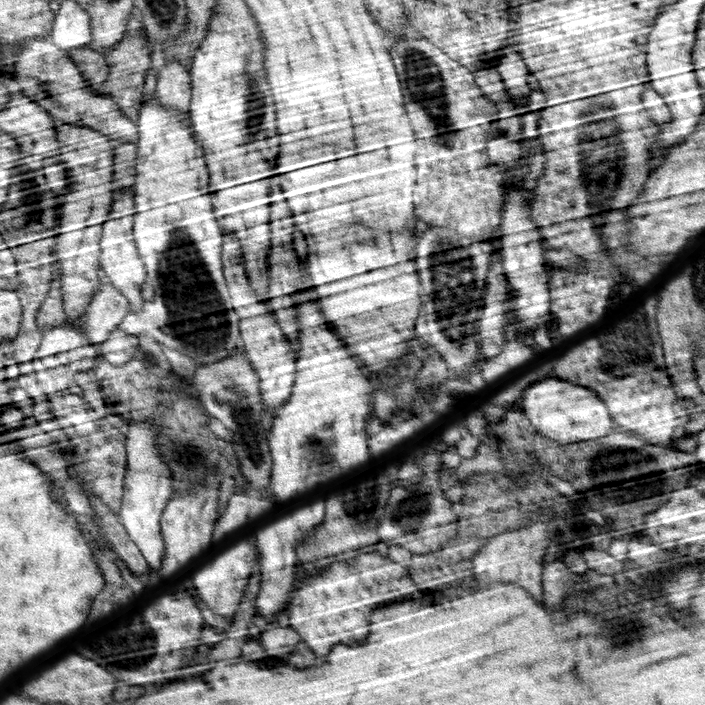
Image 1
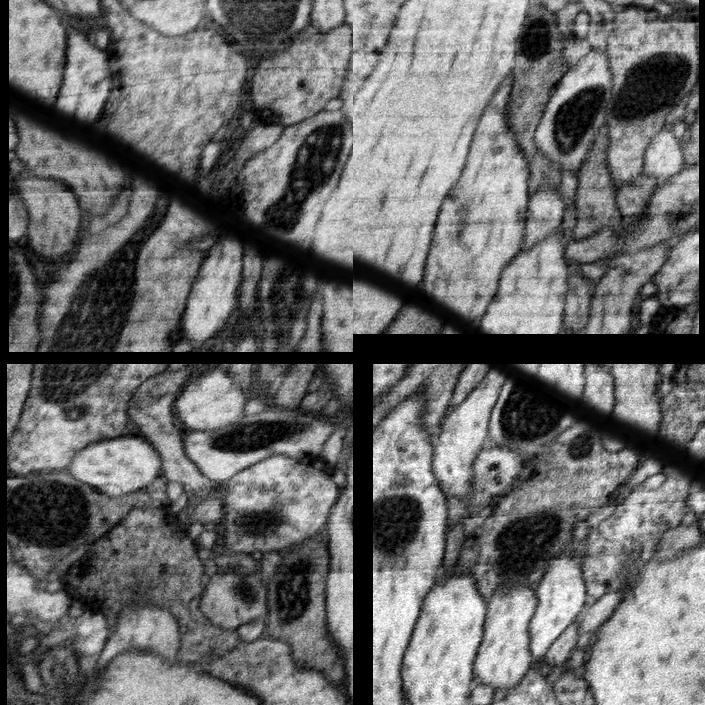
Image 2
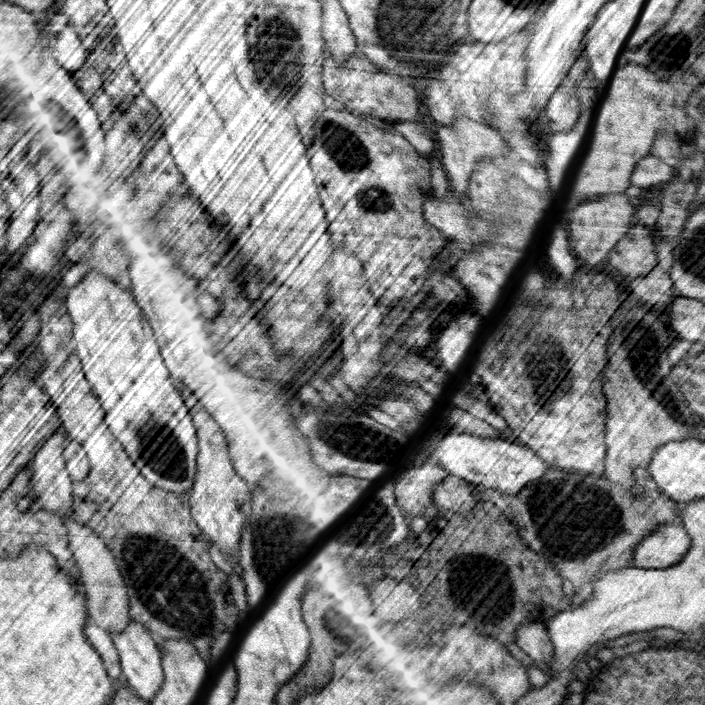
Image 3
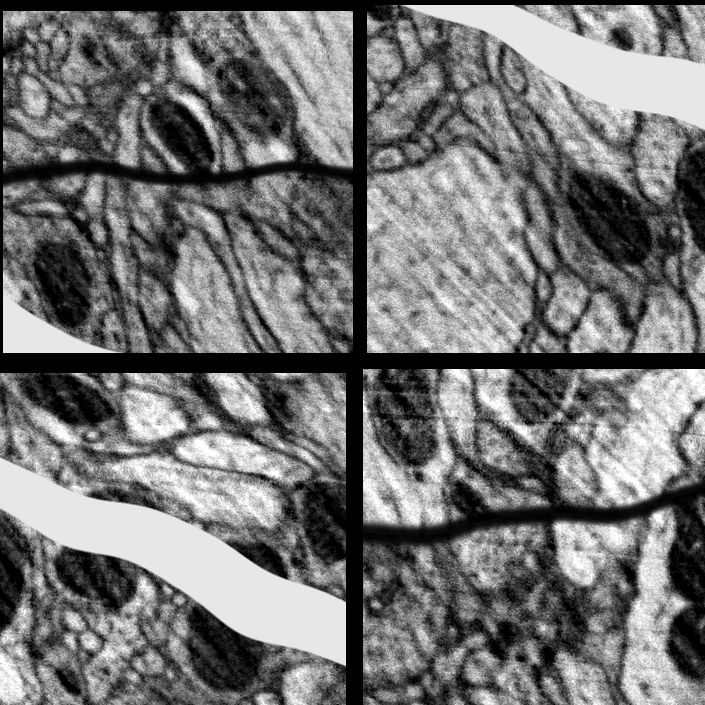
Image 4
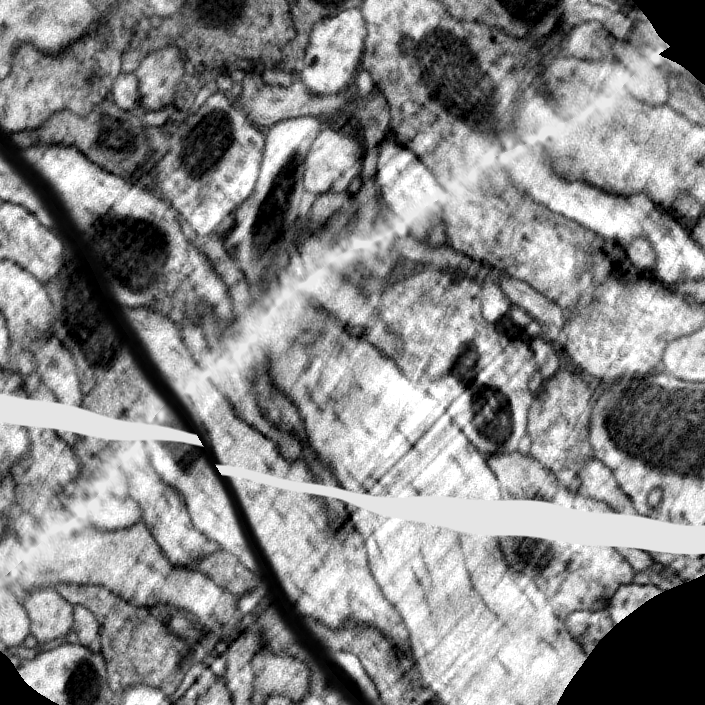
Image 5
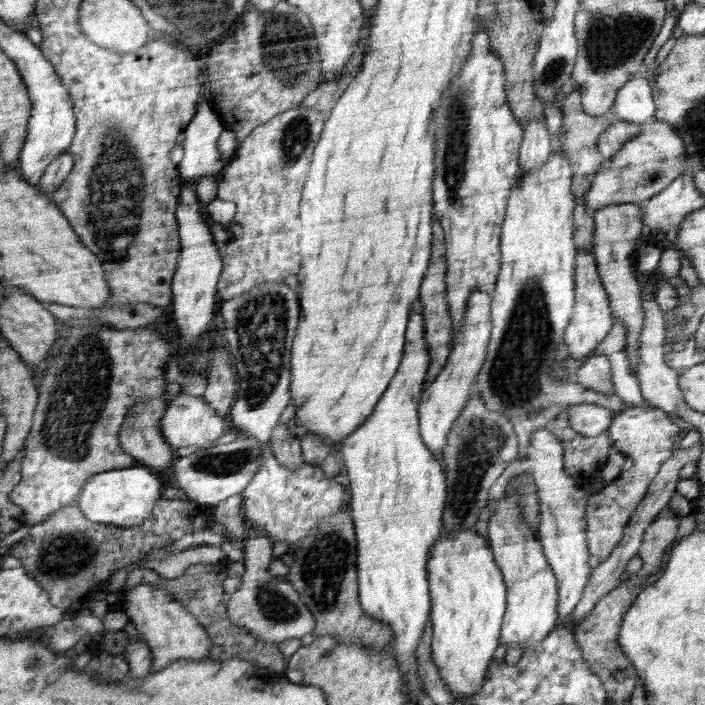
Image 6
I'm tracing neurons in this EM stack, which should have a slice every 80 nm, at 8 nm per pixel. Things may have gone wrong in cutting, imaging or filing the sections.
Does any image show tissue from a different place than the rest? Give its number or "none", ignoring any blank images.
none

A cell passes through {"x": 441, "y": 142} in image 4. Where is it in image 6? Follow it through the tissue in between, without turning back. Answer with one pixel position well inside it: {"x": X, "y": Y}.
{"x": 643, "y": 433}

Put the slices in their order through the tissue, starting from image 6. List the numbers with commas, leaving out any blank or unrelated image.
6, 1, 2, 5, 3, 4

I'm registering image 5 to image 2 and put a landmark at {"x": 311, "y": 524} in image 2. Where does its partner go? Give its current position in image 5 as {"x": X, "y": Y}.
{"x": 178, "y": 192}

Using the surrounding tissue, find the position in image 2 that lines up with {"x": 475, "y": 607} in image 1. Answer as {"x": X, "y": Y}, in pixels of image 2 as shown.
{"x": 171, "y": 667}

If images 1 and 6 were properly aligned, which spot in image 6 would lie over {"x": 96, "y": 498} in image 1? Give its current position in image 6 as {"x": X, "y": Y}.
{"x": 614, "y": 563}

